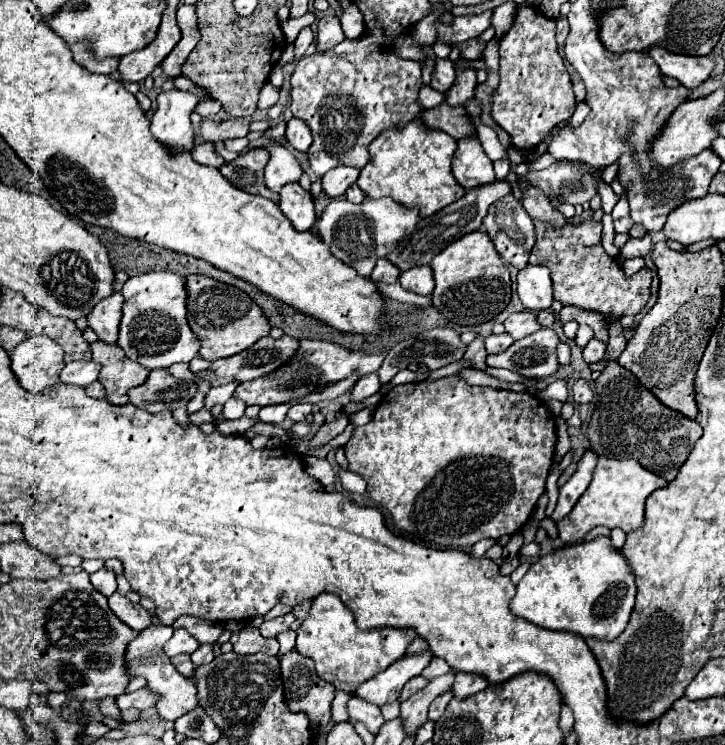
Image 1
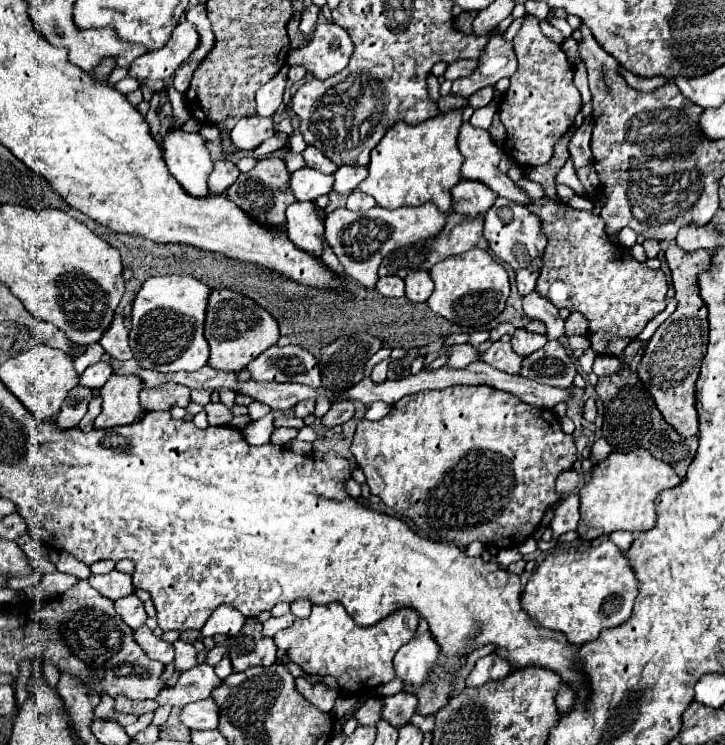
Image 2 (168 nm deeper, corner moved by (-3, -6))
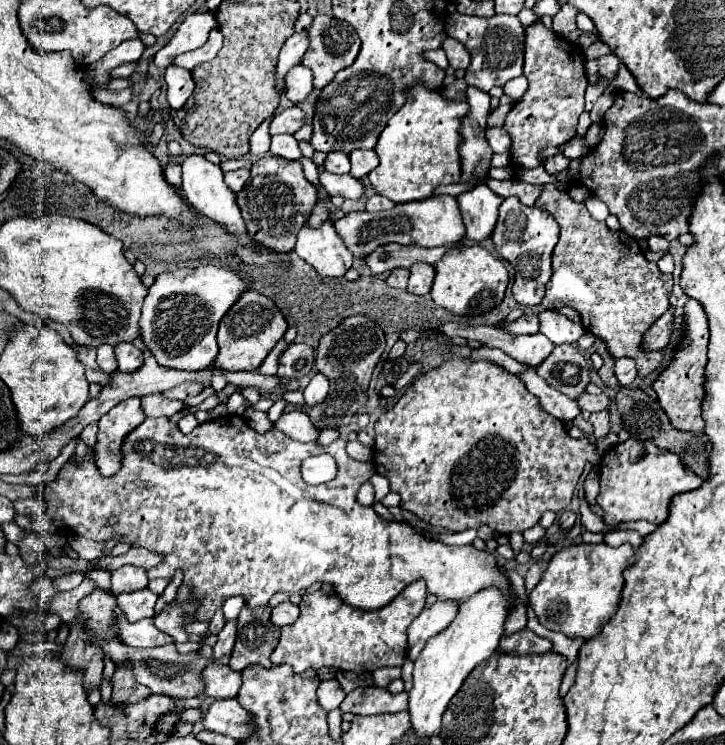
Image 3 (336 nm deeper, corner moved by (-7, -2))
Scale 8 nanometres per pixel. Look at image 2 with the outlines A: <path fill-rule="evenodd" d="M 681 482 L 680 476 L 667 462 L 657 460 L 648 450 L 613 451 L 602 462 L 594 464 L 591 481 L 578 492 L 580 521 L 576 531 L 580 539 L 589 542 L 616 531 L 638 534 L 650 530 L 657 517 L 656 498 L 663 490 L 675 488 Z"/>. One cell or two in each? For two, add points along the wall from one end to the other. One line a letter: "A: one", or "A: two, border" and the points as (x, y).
A: one

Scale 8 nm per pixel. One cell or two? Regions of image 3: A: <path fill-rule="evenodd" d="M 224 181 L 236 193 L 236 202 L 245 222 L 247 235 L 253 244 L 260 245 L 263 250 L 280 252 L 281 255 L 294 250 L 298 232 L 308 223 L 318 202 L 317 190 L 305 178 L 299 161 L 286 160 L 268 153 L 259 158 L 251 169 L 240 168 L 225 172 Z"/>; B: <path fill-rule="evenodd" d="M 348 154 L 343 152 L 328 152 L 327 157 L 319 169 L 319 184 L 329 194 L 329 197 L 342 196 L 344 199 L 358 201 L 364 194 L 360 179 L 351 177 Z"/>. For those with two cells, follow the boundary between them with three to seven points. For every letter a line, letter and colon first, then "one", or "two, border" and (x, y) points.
A: two, border (250, 169), (245, 183), (236, 193)
B: two, border (322, 169), (324, 168), (332, 173), (348, 173)

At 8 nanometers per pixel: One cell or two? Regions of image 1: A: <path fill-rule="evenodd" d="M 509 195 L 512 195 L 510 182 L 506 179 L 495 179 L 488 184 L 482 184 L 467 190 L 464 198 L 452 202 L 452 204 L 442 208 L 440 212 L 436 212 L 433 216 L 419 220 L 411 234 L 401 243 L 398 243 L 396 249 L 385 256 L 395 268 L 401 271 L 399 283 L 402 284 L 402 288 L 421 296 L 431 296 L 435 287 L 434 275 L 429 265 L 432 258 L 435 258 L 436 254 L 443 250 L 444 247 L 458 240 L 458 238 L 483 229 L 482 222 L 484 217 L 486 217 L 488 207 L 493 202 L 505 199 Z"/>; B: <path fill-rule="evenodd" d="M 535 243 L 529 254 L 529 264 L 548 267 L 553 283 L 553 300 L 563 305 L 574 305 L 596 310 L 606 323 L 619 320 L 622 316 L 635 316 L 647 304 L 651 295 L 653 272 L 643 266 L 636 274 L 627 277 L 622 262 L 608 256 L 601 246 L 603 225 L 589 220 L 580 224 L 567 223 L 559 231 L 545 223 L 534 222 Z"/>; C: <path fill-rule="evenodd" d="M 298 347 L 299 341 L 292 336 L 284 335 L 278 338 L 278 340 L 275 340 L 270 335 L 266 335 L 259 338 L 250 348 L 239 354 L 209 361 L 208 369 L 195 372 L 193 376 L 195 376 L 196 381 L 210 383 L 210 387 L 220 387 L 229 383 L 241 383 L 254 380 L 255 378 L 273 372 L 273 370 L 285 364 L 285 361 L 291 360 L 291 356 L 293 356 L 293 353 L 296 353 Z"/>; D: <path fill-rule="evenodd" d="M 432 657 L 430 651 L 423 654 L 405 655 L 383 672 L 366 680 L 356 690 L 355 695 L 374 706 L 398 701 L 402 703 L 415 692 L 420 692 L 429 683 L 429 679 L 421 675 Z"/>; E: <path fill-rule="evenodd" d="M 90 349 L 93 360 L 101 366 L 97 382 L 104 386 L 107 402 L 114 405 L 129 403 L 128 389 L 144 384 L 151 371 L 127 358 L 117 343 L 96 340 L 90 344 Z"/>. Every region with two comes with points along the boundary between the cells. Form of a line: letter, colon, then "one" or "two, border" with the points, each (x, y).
A: two, border (428, 265), (421, 263), (401, 271)
B: one
C: one
D: two, border (420, 675), (415, 675), (403, 686), (398, 696), (399, 699)
E: one

